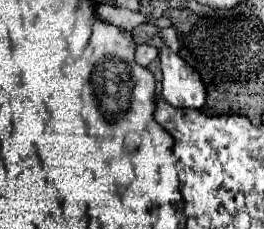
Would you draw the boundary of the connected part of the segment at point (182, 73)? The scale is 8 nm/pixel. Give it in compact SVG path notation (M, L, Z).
M160 50L162 60L162 94L174 108L202 108L206 102L206 88L198 72L188 66L172 50Z

